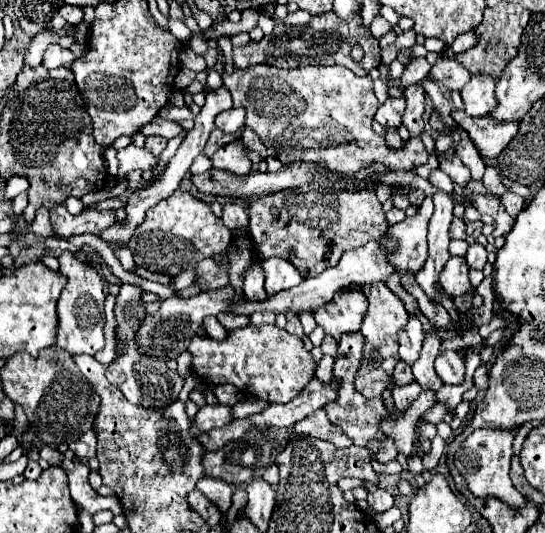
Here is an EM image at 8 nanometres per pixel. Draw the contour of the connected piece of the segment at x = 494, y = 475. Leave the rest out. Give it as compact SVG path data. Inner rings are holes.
M478 429L456 451L454 465L462 473L468 489L474 495L478 495L478 497L494 495L512 507L524 505L524 497L514 489L514 485L510 481L510 459L514 453L512 441L514 441L516 433L518 433L518 429Z

